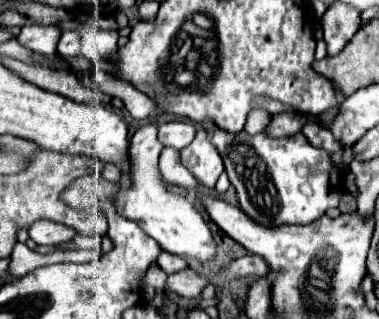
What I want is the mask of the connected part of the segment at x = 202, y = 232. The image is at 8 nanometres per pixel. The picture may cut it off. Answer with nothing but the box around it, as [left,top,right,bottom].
[117,124,217,264]

